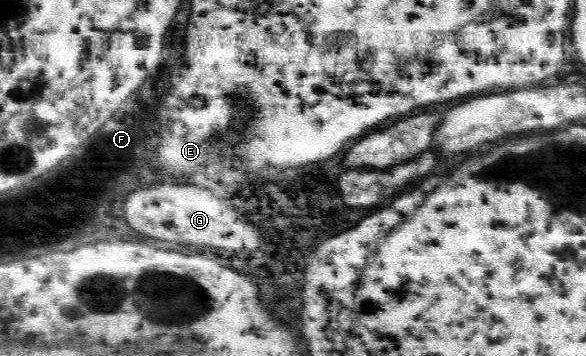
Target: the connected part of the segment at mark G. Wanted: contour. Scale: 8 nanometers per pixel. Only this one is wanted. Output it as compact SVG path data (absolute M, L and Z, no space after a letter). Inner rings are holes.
M152 185L134 191L126 201L126 219L134 231L150 235L154 239L168 239L194 245L210 245L218 249L246 249L254 251L262 241L260 231L244 219L244 213L232 209L228 203L216 199L208 189L194 185Z

